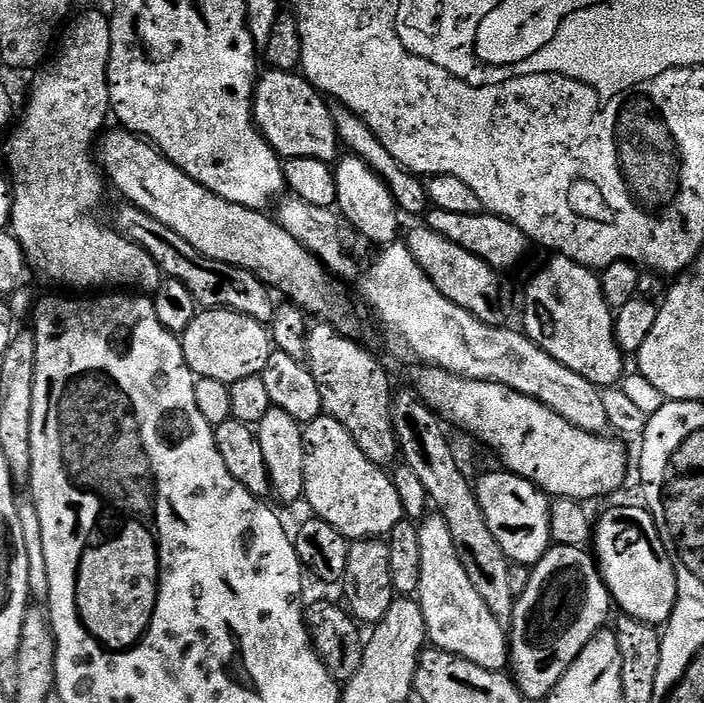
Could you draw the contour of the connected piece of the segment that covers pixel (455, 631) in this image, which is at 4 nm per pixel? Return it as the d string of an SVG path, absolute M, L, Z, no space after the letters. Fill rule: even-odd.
M439 514L425 515L419 521L422 542L422 574L418 599L426 622L431 647L440 648L455 656L474 662L486 670L503 672L509 667L509 639L506 628L499 616L494 615L490 606L482 602L482 594L474 590L466 566L458 558L454 538L450 538L450 526Z

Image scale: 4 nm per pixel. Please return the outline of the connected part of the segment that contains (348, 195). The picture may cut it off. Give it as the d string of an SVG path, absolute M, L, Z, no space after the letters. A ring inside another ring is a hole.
M351 154L341 155L334 171L336 185L338 186L336 204L341 217L353 229L356 227L372 244L387 246L397 243L399 236L396 235L400 232L402 213L400 207L396 204L394 194L390 194L384 179L366 161Z

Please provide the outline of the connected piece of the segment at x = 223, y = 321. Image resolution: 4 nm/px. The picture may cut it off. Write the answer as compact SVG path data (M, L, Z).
M209 308L197 311L194 322L190 322L190 326L186 326L186 330L182 333L182 343L186 362L197 378L214 378L227 385L238 382L238 378L261 375L270 354L274 351L272 337L265 325L230 308Z

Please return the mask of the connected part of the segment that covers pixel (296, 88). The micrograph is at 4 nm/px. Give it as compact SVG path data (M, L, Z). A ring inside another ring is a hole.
M275 70L265 73L256 82L252 114L257 128L277 156L335 161L338 156L338 137L329 101L303 75Z

